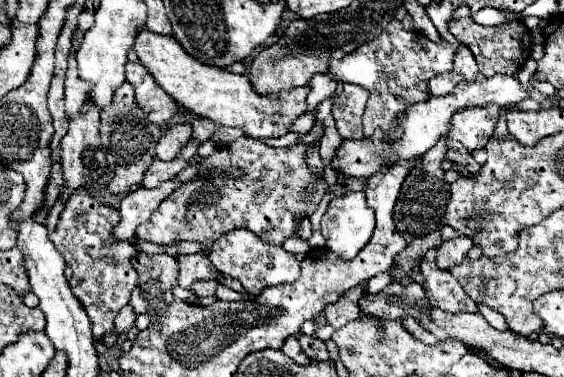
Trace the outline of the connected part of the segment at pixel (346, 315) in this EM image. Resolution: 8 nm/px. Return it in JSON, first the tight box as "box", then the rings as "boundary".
{"box":[324,285,364,329],"boundary":[[[364,285],[362,287],[354,287],[350,291],[346,291],[346,295],[342,295],[342,299],[338,299],[338,303],[332,303],[330,307],[324,307],[324,317],[326,323],[330,323],[334,329],[344,327],[348,321],[358,319],[360,317],[360,307],[358,307],[358,299],[364,293]]]}

